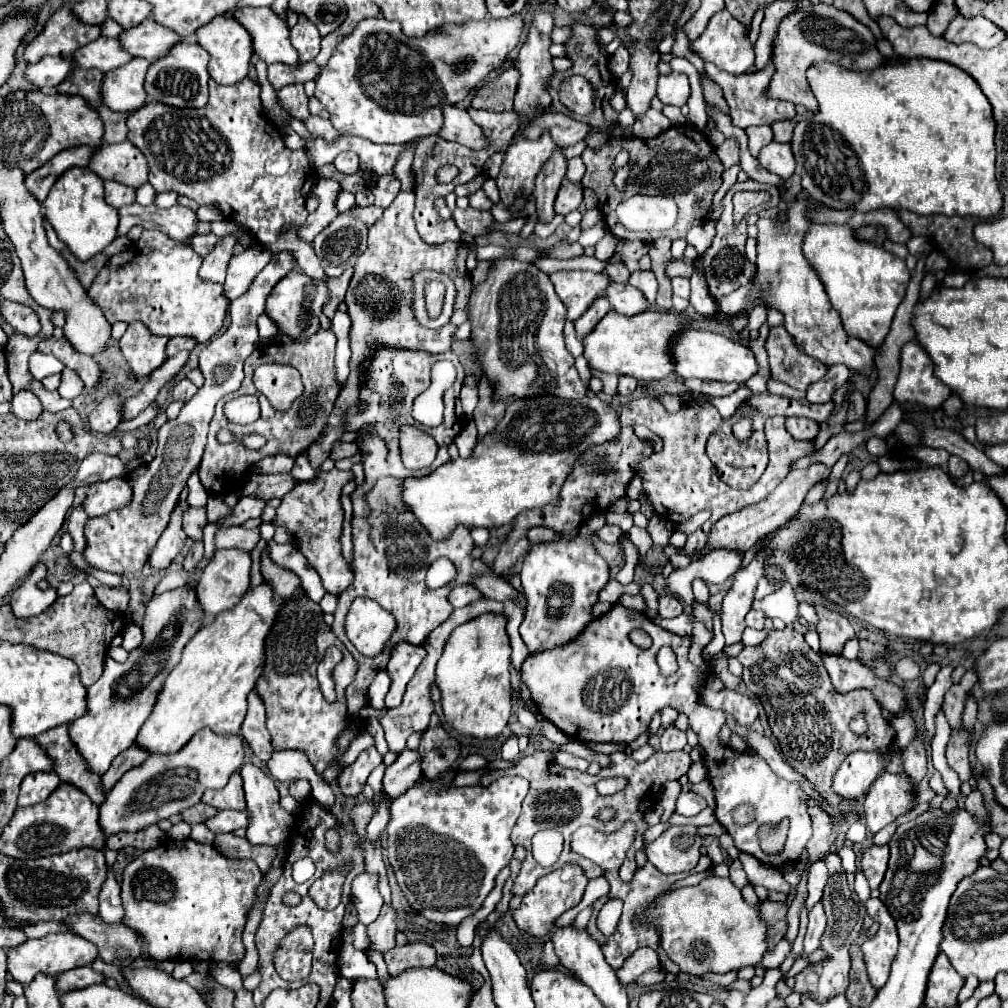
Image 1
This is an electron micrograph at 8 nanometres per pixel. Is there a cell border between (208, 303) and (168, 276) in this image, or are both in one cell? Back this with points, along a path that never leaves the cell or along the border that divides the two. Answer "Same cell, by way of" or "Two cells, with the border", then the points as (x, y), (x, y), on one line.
Same cell, by way of (189, 291)

